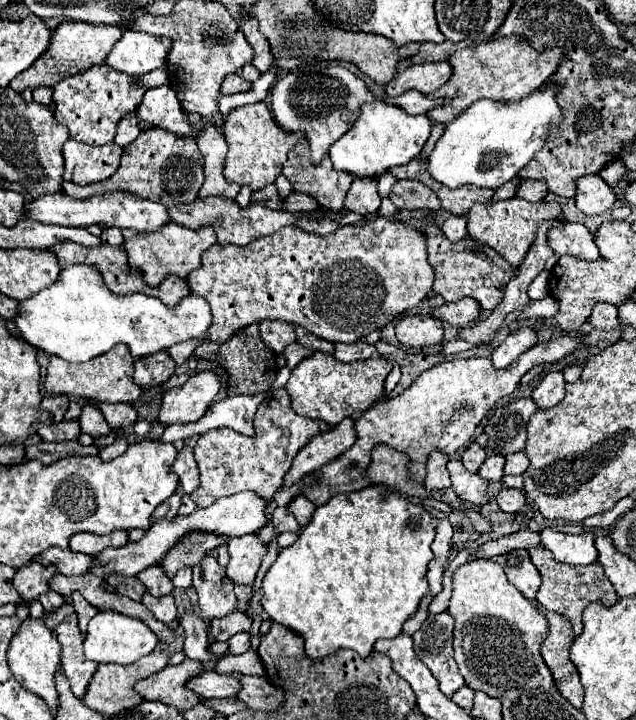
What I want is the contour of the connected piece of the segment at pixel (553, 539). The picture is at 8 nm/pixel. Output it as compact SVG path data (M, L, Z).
M554 529L540 531L540 545L554 553L554 559L570 565L590 565L598 559L598 551L594 547L594 533L586 531L580 535L570 535Z

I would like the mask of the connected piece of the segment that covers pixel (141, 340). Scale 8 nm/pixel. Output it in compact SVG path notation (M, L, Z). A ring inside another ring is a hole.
M86 263L62 269L54 285L20 303L16 317L16 327L30 345L72 363L90 361L118 343L126 343L134 357L152 355L176 343L206 337L210 325L212 313L204 297L188 293L182 303L168 307L144 293L114 295L108 291L98 267Z

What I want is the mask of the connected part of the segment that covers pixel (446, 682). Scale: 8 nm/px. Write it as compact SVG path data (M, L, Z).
M442 611L436 615L430 613L422 627L412 635L416 655L430 667L432 675L440 683L442 693L448 697L452 697L464 685L454 661L452 631L454 617L448 611Z

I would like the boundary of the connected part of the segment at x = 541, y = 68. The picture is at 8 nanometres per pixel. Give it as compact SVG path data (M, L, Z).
M520 35L496 37L482 45L460 49L448 59L454 67L450 83L442 85L434 95L430 95L430 97L448 97L450 101L432 109L428 117L448 125L452 119L456 119L456 115L460 115L466 107L470 107L478 99L484 97L494 101L522 99L522 95L528 95L528 91L542 87L548 81L548 77L556 73L562 55L566 55L562 47L546 47L544 51L538 51L526 37Z

